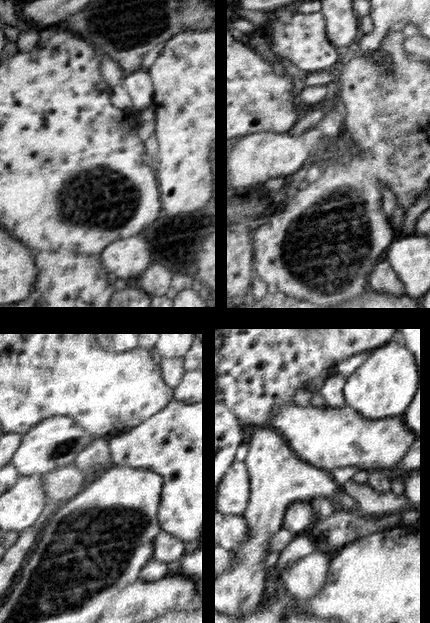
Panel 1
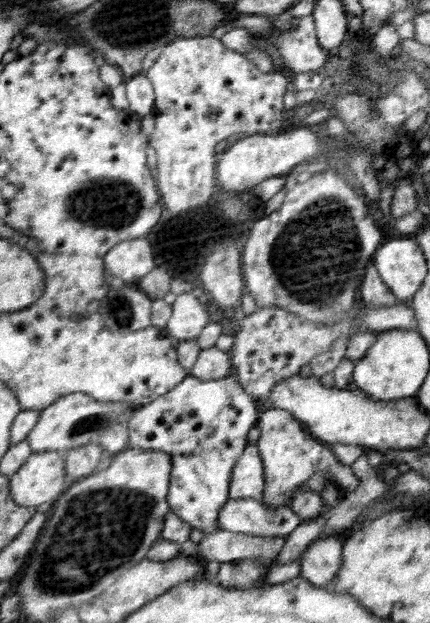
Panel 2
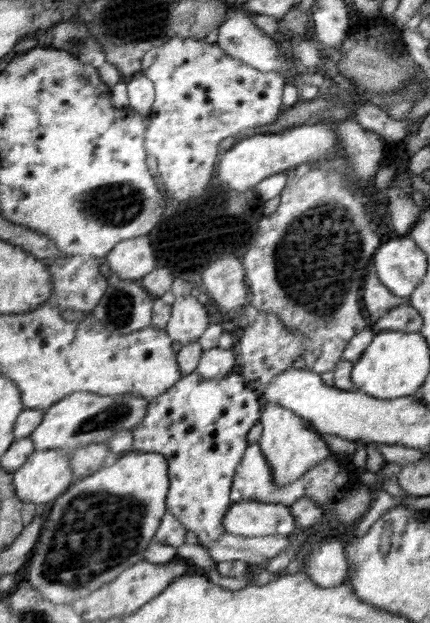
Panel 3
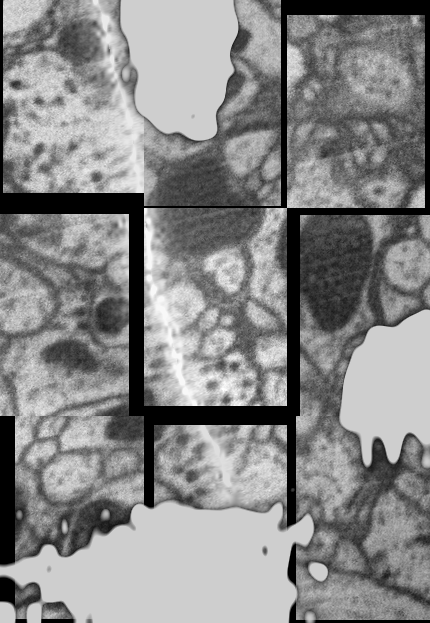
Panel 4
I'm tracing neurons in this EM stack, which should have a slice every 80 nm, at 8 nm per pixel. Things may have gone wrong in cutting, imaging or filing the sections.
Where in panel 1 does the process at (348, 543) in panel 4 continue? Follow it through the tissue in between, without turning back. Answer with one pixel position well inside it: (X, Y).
(304, 578)

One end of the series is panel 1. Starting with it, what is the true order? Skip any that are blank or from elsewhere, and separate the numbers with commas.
1, 2, 3, 4

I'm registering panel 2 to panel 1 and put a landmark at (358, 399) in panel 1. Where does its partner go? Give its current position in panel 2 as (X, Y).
(369, 382)

